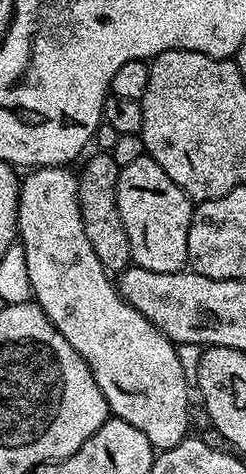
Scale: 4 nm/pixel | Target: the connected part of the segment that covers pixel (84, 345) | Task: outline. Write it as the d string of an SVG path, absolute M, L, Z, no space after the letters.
M41 166L25 173L28 175L23 175L20 184L16 225L18 227L18 241L23 244L26 252L26 270L30 275L32 297L36 305L42 308L44 315L50 320L50 324L54 324L54 328L58 328L58 332L62 332L62 336L66 336L66 340L70 340L73 348L84 357L102 396L106 396L109 411L115 417L126 420L126 424L134 424L134 428L138 428L138 432L142 432L142 436L146 436L146 440L150 440L150 444L157 451L169 450L180 443L183 438L189 437L190 434L190 430L188 430L188 386L190 390L190 379L182 372L182 364L178 360L178 352L176 351L177 343L170 341L154 324L150 324L150 320L146 316L142 316L142 312L138 312L138 308L134 308L124 299L113 275L100 263L98 256L94 256L94 248L90 248L90 240L86 240L86 228L82 224L82 212L78 200L78 178L75 173L71 174L70 171L68 166Z

